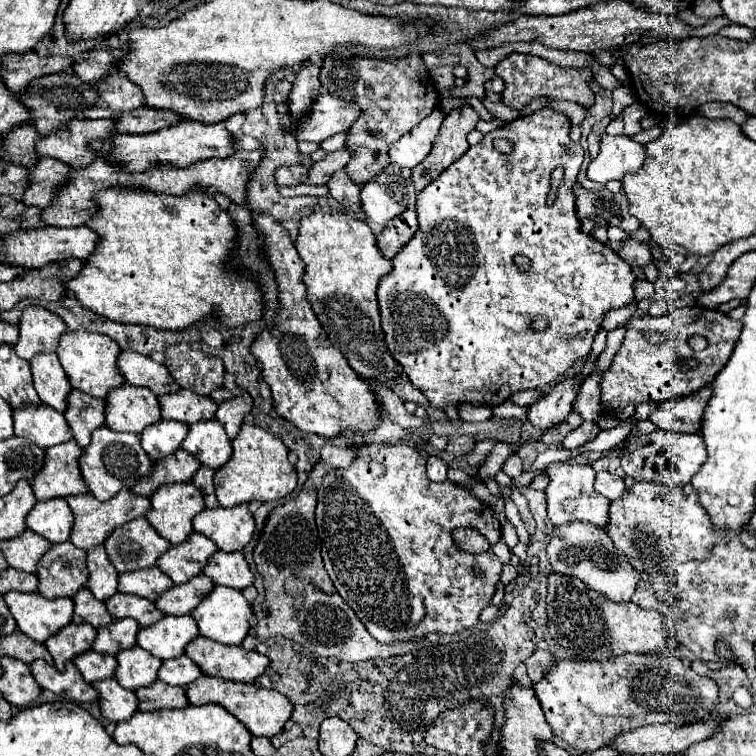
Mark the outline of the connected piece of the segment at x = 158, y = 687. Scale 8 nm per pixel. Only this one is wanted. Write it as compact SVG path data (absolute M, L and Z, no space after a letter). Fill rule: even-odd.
M159 680L151 686L139 688L135 694L139 698L141 712L153 712L153 710L163 710L163 708L187 708L189 706L185 688L171 686L171 684L159 682Z

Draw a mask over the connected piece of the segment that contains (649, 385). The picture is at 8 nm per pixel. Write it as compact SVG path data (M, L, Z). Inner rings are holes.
M687 306L687 308L671 308L665 316L633 316L627 324L627 334L623 346L615 354L611 368L605 372L601 380L603 390L603 406L605 412L611 412L623 404L641 404L641 402L667 402L673 398L689 396L715 380L715 374L723 368L723 362L731 356L731 350L739 338L739 330L743 328L741 320L733 320L719 310L711 310L705 306ZM641 330L655 330L667 334L665 344L653 346L647 344L641 336ZM699 334L707 338L707 348L701 352L693 352L687 344L687 338Z

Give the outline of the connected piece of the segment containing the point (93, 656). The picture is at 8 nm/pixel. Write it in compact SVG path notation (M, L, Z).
M87 650L79 658L75 658L73 662L79 668L79 672L83 674L85 682L89 682L89 684L93 684L97 680L113 678L113 674L117 670L117 660L113 656L103 656L95 650Z

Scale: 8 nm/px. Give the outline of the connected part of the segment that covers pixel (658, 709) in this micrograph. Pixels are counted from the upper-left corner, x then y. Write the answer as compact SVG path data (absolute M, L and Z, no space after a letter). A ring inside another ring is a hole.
M623 654L605 662L557 660L555 668L533 688L553 734L577 752L595 751L617 734L647 724L703 722L715 710L719 696L715 680L697 676L677 656L661 654Z

